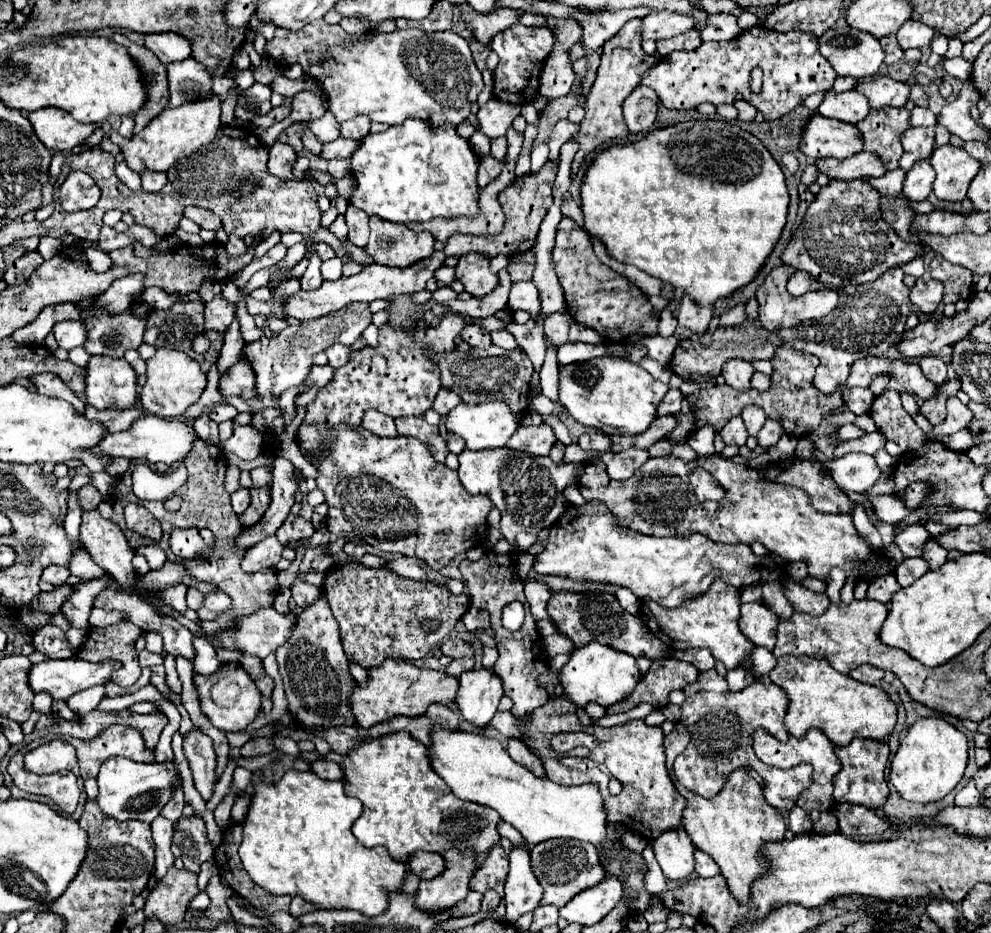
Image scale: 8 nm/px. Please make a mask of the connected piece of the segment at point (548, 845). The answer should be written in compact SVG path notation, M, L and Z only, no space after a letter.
M547 840L533 846L531 868L539 884L543 886L541 904L553 904L557 908L565 906L573 896L599 884L605 878L603 864L599 862L599 850L593 844L579 840Z

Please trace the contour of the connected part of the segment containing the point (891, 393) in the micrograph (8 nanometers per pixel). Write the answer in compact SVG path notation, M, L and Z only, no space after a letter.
M885 390L873 400L871 418L875 420L877 428L885 434L885 438L897 442L903 452L919 450L927 442L923 430L901 406L901 396L897 390Z

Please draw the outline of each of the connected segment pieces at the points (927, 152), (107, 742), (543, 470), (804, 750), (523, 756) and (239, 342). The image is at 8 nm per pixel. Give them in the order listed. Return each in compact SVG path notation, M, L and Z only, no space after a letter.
M935 126L925 128L909 128L901 136L903 156L899 160L901 170L909 170L917 160L929 160L935 148Z
M113 724L105 728L95 740L75 740L81 778L97 778L101 764L111 756L125 756L135 762L153 762L153 752L143 744L139 730Z
M491 448L491 452L463 450L459 454L459 480L469 494L485 494L501 512L501 532L511 542L517 532L539 534L543 528L555 524L565 512L565 486L577 482L577 472L583 464L555 464L551 458L531 456L511 448Z
M813 728L803 738L789 736L787 742L779 742L767 730L755 730L753 750L755 750L755 754L761 762L775 766L775 768L793 768L793 766L799 766L799 764L811 764L813 766L813 782L807 790L803 790L799 794L797 806L801 806L805 812L811 812L811 810L823 812L823 810L829 810L833 806L833 776L839 772L841 762L835 756L835 746L831 744L831 740L823 732Z
M517 738L509 740L509 744L507 744L507 754L509 754L515 762L519 762L519 764L527 766L531 772L535 772L535 776L545 776L545 768L543 768L543 764L541 764L541 760L539 760L521 740L517 740Z
M233 320L231 328L225 332L225 342L223 342L221 354L219 354L217 360L215 360L219 374L221 374L221 372L227 372L227 368L231 368L231 364L235 364L235 362L239 360L243 346L245 346L245 340L241 338L239 322Z

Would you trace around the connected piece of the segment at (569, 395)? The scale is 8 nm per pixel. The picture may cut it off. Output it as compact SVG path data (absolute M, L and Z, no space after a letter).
M601 356L601 358L591 358L587 362L575 362L559 368L559 402L579 424L599 428L605 434L633 436L647 430L655 418L655 408L667 390L669 390L667 384L655 380L647 370L643 370L639 364L633 364L629 358Z

